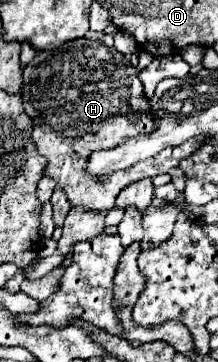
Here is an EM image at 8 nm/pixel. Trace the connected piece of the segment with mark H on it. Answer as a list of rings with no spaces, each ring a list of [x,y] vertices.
[[[74,39],[64,43],[56,51],[38,51],[38,55],[30,61],[28,67],[24,67],[24,85],[22,85],[22,99],[28,115],[34,121],[32,139],[38,147],[38,151],[48,159],[46,175],[56,181],[58,187],[62,187],[74,207],[82,205],[92,211],[110,211],[114,207],[116,195],[132,181],[144,179],[144,167],[132,165],[129,169],[119,170],[104,177],[92,177],[86,171],[88,155],[92,151],[100,149],[114,149],[118,143],[124,141],[124,137],[140,135],[140,133],[152,133],[156,127],[156,121],[150,115],[150,105],[144,95],[144,85],[138,79],[136,67],[130,63],[128,55],[106,47],[100,41],[92,39]]]

